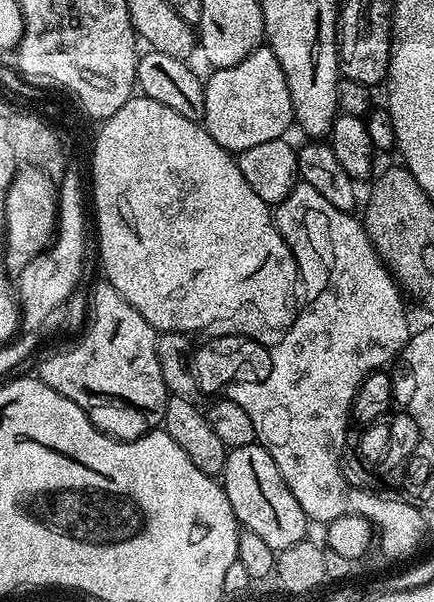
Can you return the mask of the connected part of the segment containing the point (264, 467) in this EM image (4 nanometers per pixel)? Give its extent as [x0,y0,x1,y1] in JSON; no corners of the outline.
[223,444,307,550]

